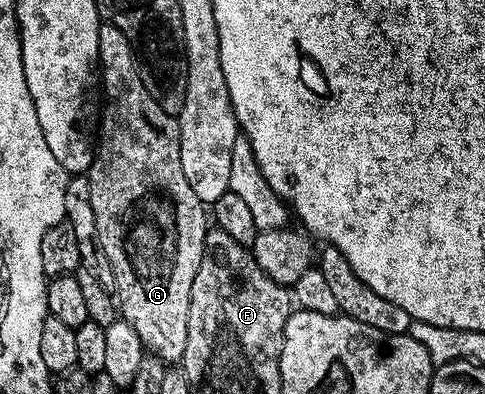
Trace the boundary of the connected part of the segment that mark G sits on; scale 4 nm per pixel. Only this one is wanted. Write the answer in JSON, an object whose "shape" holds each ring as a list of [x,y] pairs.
{"shape":[[[107,23],[101,24],[98,31],[98,55],[100,56],[102,82],[102,116],[98,126],[96,158],[92,160],[92,166],[88,168],[86,176],[90,183],[90,204],[94,207],[94,223],[98,223],[100,250],[104,252],[112,268],[114,296],[118,302],[119,316],[128,321],[130,327],[134,327],[134,331],[138,331],[138,339],[142,339],[144,348],[149,354],[160,357],[165,363],[180,363],[184,360],[186,327],[190,323],[190,287],[194,287],[194,275],[198,275],[198,267],[202,263],[202,251],[210,228],[210,217],[206,212],[204,202],[198,199],[198,195],[194,195],[194,191],[182,171],[180,122],[173,114],[162,111],[162,107],[158,107],[158,103],[154,103],[150,91],[146,91],[140,74],[141,64],[132,45],[126,39],[126,35],[122,35],[122,31],[118,31],[118,27]]]}

